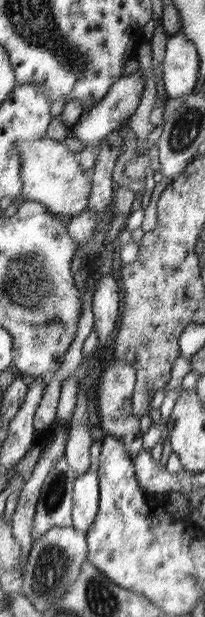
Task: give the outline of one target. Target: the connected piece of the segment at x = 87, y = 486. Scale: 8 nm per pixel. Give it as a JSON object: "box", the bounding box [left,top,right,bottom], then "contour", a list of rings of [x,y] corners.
{"box":[72,470,101,536],"contour":[[[98,470],[76,475],[72,492],[72,521],[73,527],[84,536],[95,524],[99,500],[101,500],[101,481],[98,479]]]}

